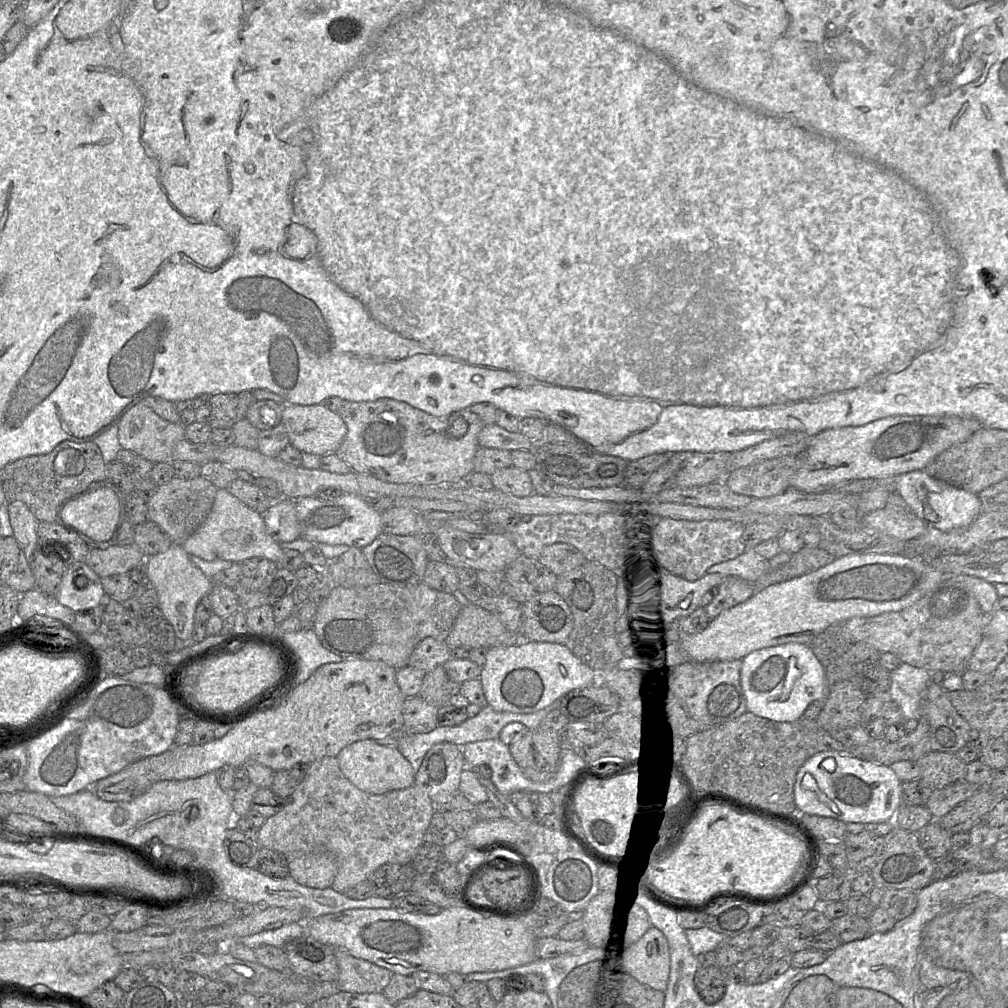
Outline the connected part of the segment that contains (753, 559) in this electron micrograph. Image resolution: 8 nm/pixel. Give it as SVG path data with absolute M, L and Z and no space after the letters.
M746 549L741 555L708 568L708 574L733 576L750 583L756 582L770 570L769 559L765 559L752 549Z

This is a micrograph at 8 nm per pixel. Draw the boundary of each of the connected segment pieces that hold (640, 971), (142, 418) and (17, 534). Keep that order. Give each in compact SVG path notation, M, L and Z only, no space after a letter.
M651 927L629 950L607 951L608 964L633 974L641 982L665 991L670 971L670 949L665 935Z
M139 401L118 421L118 438L123 449L130 450L153 464L174 462L173 450L176 444L185 438L185 426L161 418L149 406Z
M7 501L13 537L22 547L26 558L31 561L36 549L37 520L26 504L21 501Z

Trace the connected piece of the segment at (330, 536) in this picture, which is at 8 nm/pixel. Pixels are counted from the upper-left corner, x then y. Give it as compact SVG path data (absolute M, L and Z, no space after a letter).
M344 493L335 500L322 501L315 496L293 500L302 529L301 538L307 541L362 549L383 533L381 513L370 507L364 497Z

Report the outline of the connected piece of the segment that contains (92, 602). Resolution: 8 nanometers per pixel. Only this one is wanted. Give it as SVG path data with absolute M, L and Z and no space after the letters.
M67 562L55 598L76 613L96 610L104 594L101 578L86 562Z

